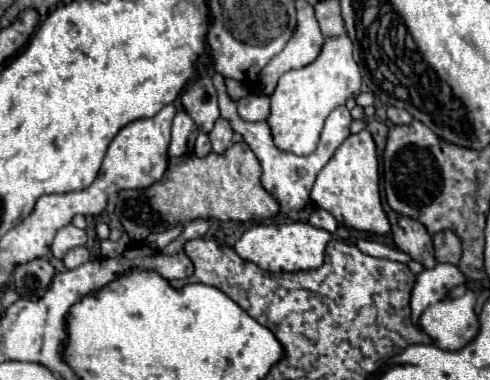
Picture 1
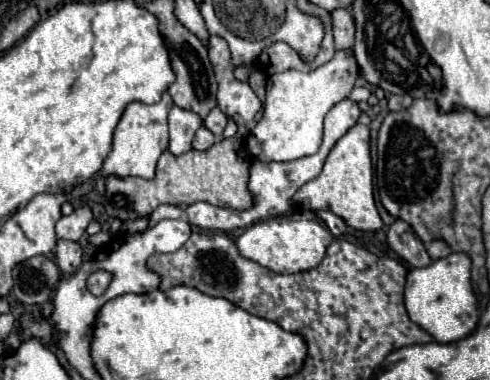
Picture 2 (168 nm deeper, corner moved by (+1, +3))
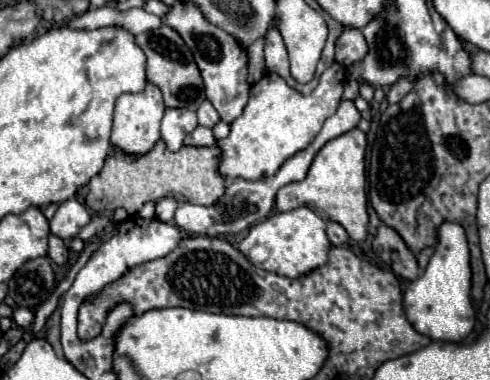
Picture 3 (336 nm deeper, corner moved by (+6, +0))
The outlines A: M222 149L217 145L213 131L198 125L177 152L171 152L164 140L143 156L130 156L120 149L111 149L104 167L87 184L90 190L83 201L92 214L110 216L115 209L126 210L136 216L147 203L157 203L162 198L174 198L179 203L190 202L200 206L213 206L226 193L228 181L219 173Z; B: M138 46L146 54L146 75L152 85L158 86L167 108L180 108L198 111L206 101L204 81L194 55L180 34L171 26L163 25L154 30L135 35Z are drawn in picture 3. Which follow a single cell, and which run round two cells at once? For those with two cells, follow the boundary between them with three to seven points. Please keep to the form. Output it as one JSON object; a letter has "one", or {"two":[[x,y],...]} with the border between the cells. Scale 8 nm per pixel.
{"A":{"two":[[183,145],[200,146],[216,145]]},"B":"one"}

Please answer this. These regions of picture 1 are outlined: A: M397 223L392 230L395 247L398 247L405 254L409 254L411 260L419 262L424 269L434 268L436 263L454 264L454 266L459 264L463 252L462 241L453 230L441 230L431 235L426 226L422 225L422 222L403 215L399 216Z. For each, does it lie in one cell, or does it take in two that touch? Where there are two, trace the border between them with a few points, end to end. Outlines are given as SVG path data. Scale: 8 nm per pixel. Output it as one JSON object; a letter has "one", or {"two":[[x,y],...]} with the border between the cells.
{"A":{"two":[[433,235],[432,250],[437,262]]}}

